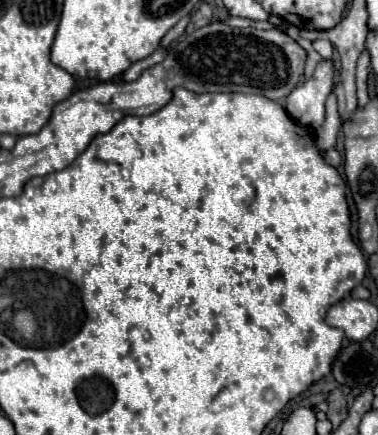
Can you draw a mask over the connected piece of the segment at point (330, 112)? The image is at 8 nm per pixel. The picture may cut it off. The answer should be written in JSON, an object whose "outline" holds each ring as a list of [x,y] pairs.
{"outline":[[[330,93],[327,99],[327,117],[325,117],[325,123],[317,129],[317,139],[315,139],[321,151],[335,147],[335,137],[337,137],[339,127],[341,127],[341,121],[337,119],[337,99],[333,93]]]}

